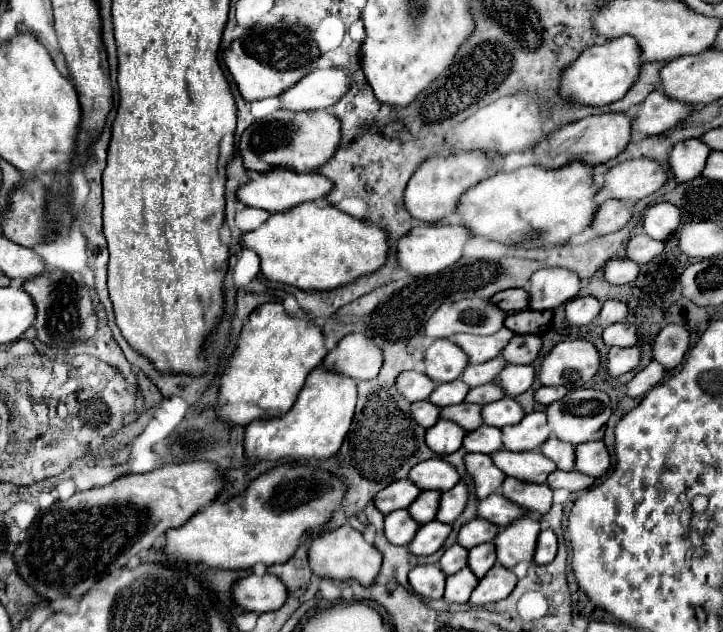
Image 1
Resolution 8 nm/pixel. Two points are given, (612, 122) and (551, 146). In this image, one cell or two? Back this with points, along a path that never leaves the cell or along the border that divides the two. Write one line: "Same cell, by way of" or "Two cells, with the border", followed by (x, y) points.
Same cell, by way of (565, 149)

